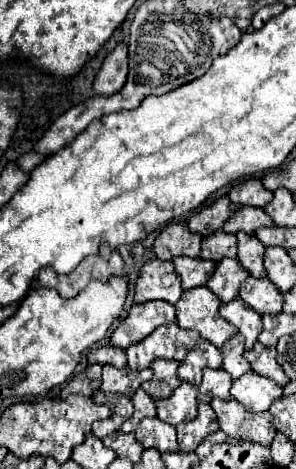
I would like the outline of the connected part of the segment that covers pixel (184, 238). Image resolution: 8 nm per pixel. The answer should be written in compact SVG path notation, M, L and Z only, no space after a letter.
M168 224L154 242L154 254L160 260L172 260L176 256L196 258L200 254L200 242L202 238L184 224Z

